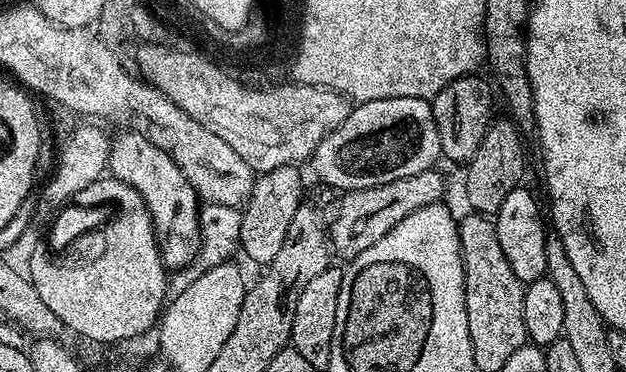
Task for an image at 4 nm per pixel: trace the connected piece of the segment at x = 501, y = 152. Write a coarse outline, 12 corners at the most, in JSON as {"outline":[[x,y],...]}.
{"outline":[[495,119],[465,165],[466,200],[493,217],[523,183],[523,137]]}

